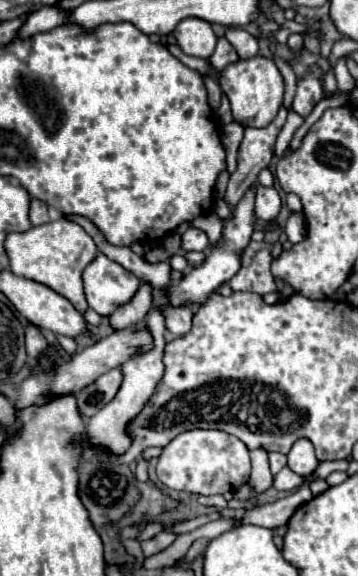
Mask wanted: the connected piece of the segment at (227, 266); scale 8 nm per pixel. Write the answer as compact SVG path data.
M253 185L251 189L247 189L243 199L233 207L231 217L225 219L223 235L221 235L219 243L211 249L211 253L205 255L205 261L201 265L193 267L189 273L185 273L177 283L173 283L167 289L167 305L171 305L171 307L203 305L223 283L227 283L239 271L241 253L251 243L251 235L253 235L255 223L257 223L257 217L255 217L255 191L257 191L257 187Z

